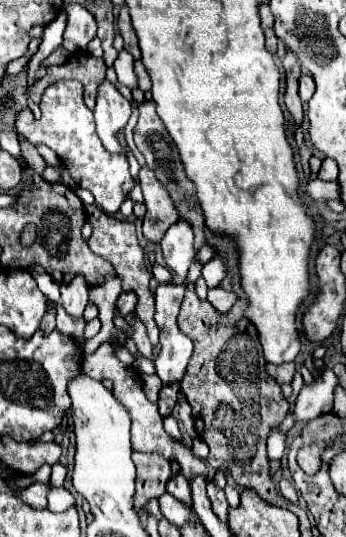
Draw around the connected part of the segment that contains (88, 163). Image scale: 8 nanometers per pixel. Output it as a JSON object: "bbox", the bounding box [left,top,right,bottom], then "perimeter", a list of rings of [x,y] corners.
{"bbox":[16,81,133,213],"perimeter":[[[57,81],[47,87],[41,97],[41,117],[34,119],[28,107],[16,115],[16,130],[33,145],[47,145],[57,153],[61,163],[65,163],[71,179],[77,187],[93,193],[95,203],[105,213],[117,213],[123,199],[133,189],[133,177],[129,173],[129,163],[123,153],[113,155],[101,145],[95,133],[93,111],[83,103],[83,87],[77,81]]]}

